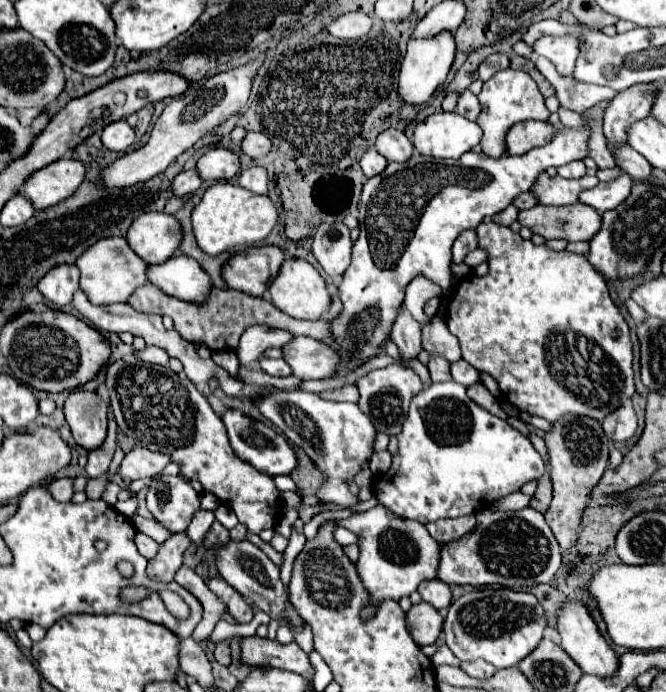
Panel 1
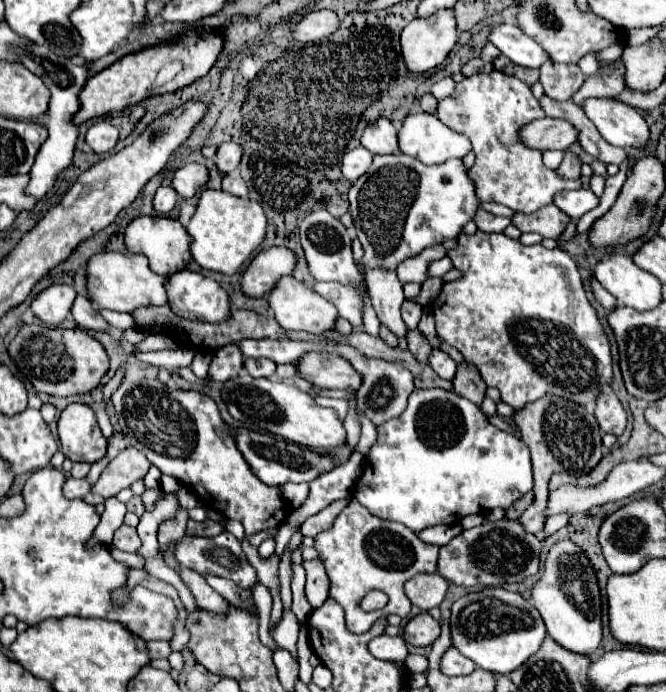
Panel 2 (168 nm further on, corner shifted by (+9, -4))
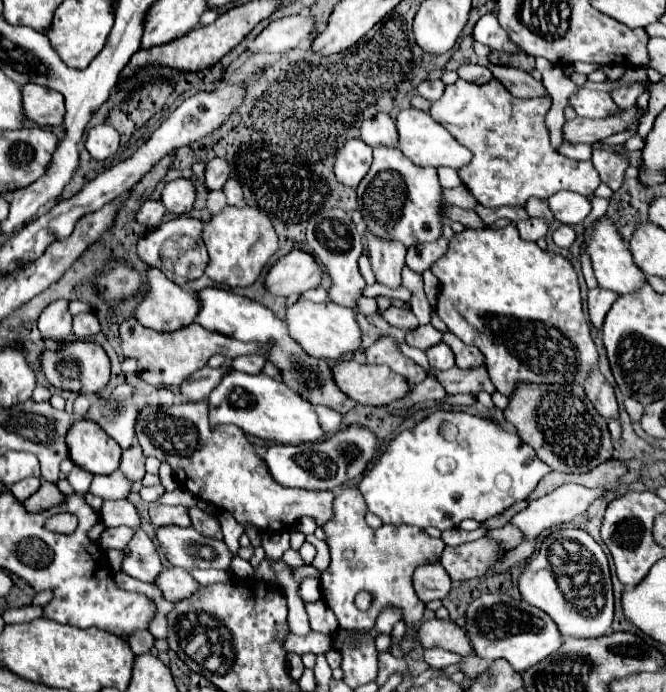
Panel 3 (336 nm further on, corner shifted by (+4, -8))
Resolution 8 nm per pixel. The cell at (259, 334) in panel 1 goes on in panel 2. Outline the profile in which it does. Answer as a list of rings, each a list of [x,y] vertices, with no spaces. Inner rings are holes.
[[[235,344],[223,346],[221,350],[213,352],[213,360],[207,372],[209,382],[225,382],[239,374],[243,368],[243,356]]]

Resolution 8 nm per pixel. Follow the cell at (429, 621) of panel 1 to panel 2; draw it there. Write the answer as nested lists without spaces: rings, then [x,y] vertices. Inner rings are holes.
[[[423,612],[423,614],[413,616],[407,622],[403,638],[407,644],[423,648],[423,646],[431,646],[439,638],[439,632],[441,632],[439,622],[433,616],[429,616],[427,612]]]

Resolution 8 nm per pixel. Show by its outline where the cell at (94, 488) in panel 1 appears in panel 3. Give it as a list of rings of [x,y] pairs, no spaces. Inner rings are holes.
[[[134,444],[134,446],[130,446],[130,450],[122,452],[122,460],[120,460],[118,470],[130,482],[140,482],[144,478],[144,474],[146,474],[146,470],[144,470],[144,454],[142,454],[142,448],[138,444]]]

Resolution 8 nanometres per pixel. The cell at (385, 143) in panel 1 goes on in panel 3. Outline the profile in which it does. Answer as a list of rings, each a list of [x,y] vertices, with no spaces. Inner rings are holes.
[[[376,114],[372,120],[362,122],[360,126],[360,140],[364,140],[368,146],[398,146],[398,130],[390,114]]]

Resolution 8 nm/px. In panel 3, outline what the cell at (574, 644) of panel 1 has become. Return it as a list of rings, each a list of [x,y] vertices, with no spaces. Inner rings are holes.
[[[560,528],[552,530],[544,536],[540,544],[540,552],[536,558],[530,560],[528,568],[520,576],[520,594],[528,604],[534,604],[536,608],[544,610],[558,626],[562,636],[574,636],[574,638],[602,638],[608,634],[612,626],[614,616],[614,596],[612,596],[612,582],[610,582],[610,568],[606,554],[602,548],[594,542],[592,536],[588,536],[584,530],[578,528]]]

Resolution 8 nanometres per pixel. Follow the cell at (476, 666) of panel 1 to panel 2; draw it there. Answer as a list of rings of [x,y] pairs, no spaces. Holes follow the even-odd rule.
[[[449,646],[445,650],[445,654],[441,656],[441,664],[439,664],[441,672],[447,676],[459,676],[459,674],[469,674],[475,670],[475,664],[465,658],[461,652],[457,652],[453,646]]]

